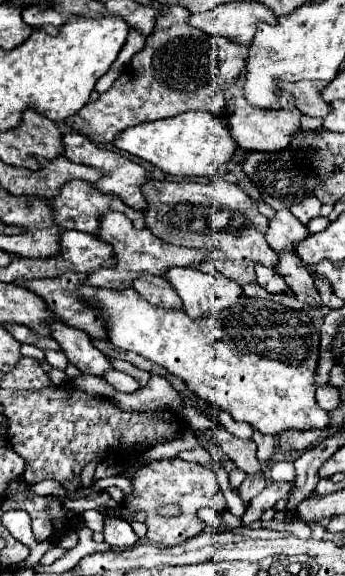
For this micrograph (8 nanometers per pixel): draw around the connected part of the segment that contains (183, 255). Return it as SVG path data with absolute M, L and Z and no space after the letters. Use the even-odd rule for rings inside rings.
M115 211L103 213L103 217L99 219L97 237L113 247L115 261L113 261L111 267L99 267L99 269L87 273L87 281L85 283L93 285L93 287L125 289L125 287L131 287L131 281L139 273L161 275L169 267L187 267L187 265L197 263L197 261L219 257L219 253L207 253L207 251L199 251L199 249L187 249L187 247L177 247L177 245L165 243L163 239L155 237L149 229L135 229L131 225L131 221L123 213L115 213Z

